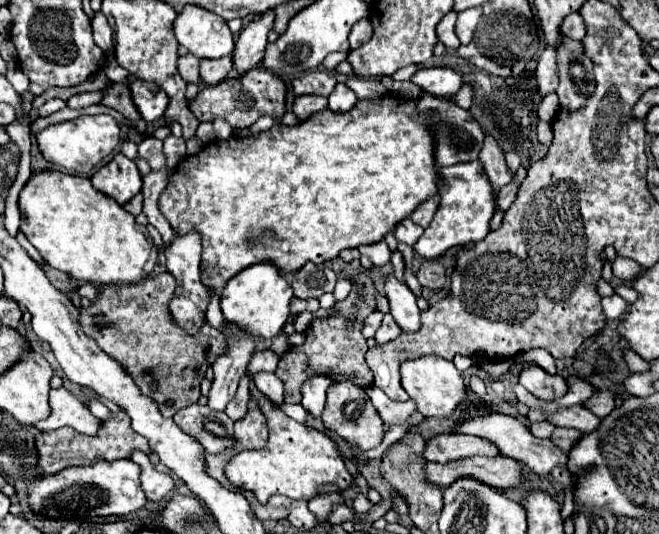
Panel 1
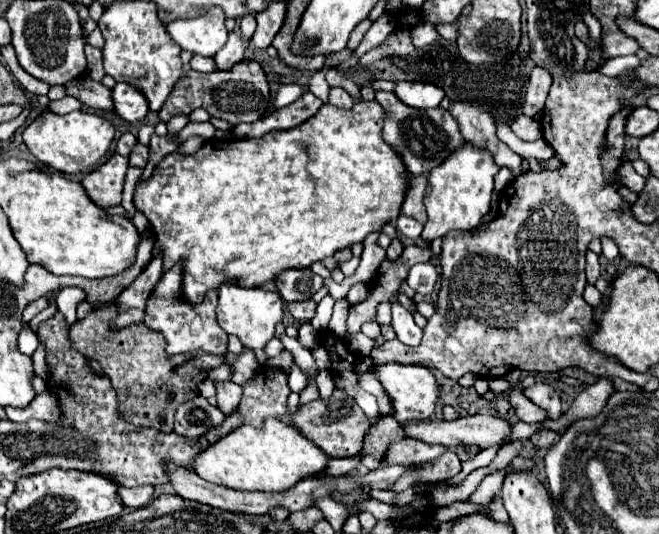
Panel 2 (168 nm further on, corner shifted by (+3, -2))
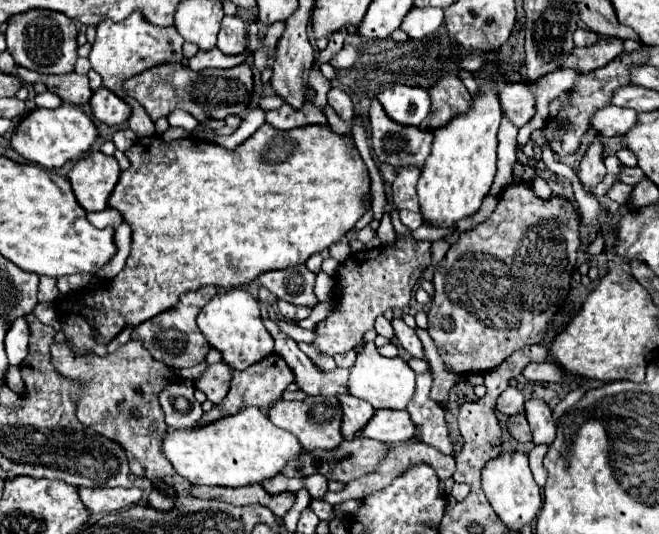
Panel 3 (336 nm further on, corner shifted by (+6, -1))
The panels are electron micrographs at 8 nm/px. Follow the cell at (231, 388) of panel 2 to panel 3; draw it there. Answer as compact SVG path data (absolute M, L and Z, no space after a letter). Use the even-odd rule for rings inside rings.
M224 362L208 366L198 378L194 378L194 388L204 392L206 398L214 404L218 404L230 390L232 370L224 366Z

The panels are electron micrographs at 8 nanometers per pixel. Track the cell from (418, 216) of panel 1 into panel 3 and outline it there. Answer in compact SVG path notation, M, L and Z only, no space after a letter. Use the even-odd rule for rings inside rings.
M400 166L396 168L396 178L392 182L392 202L394 206L418 212L418 196L416 196L416 182L420 178L420 170L416 166Z

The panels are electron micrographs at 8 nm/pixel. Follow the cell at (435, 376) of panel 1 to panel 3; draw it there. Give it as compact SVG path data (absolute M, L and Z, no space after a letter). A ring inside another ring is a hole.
M374 342L366 344L362 352L358 352L354 366L350 368L350 378L348 378L348 390L352 396L362 398L370 402L376 410L378 408L390 408L390 410L404 410L406 404L412 400L416 386L416 374L412 368L398 356L398 358L386 358L382 356Z

